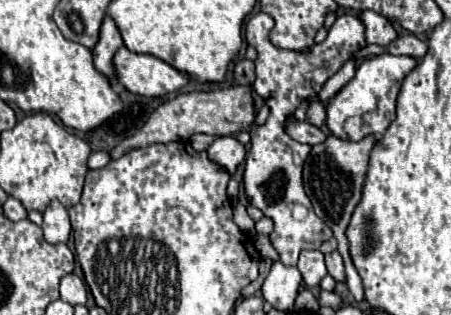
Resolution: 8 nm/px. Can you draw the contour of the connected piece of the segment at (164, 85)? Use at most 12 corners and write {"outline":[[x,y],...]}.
{"outline":[[116,51],[118,81],[144,97],[176,93],[188,73],[154,55]]}

